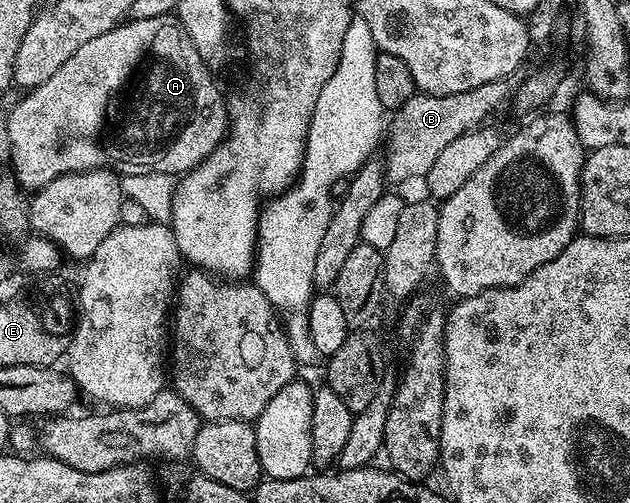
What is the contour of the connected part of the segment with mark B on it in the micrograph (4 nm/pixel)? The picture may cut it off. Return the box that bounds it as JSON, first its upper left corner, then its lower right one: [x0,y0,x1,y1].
[387,78,513,183]

